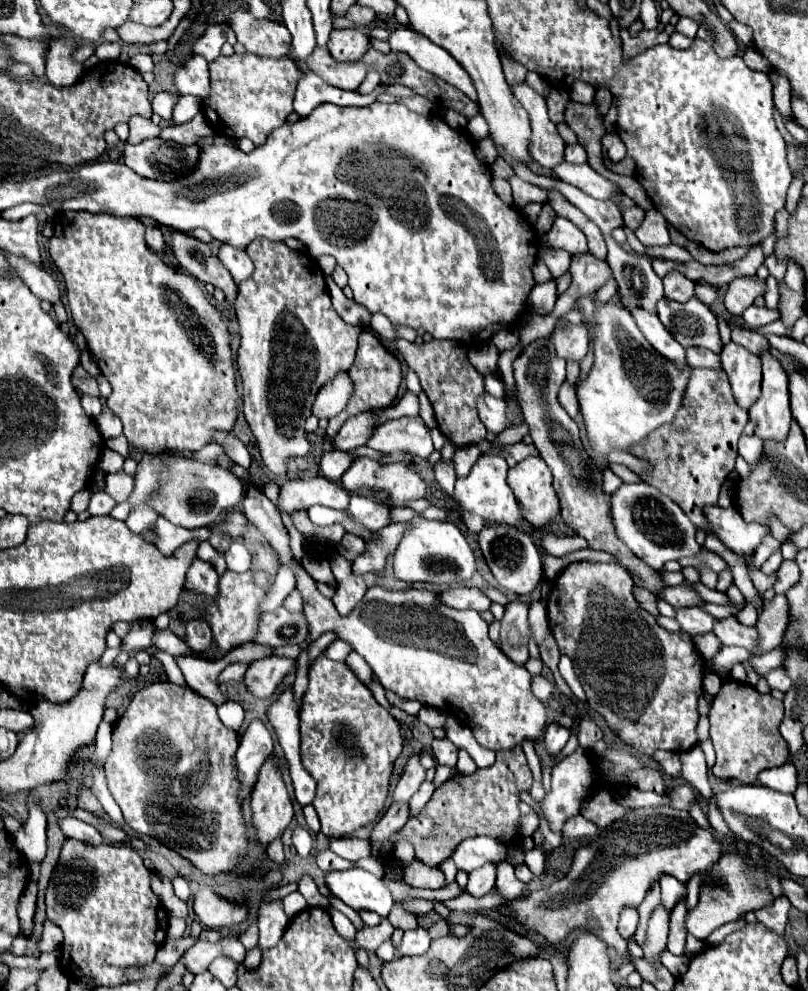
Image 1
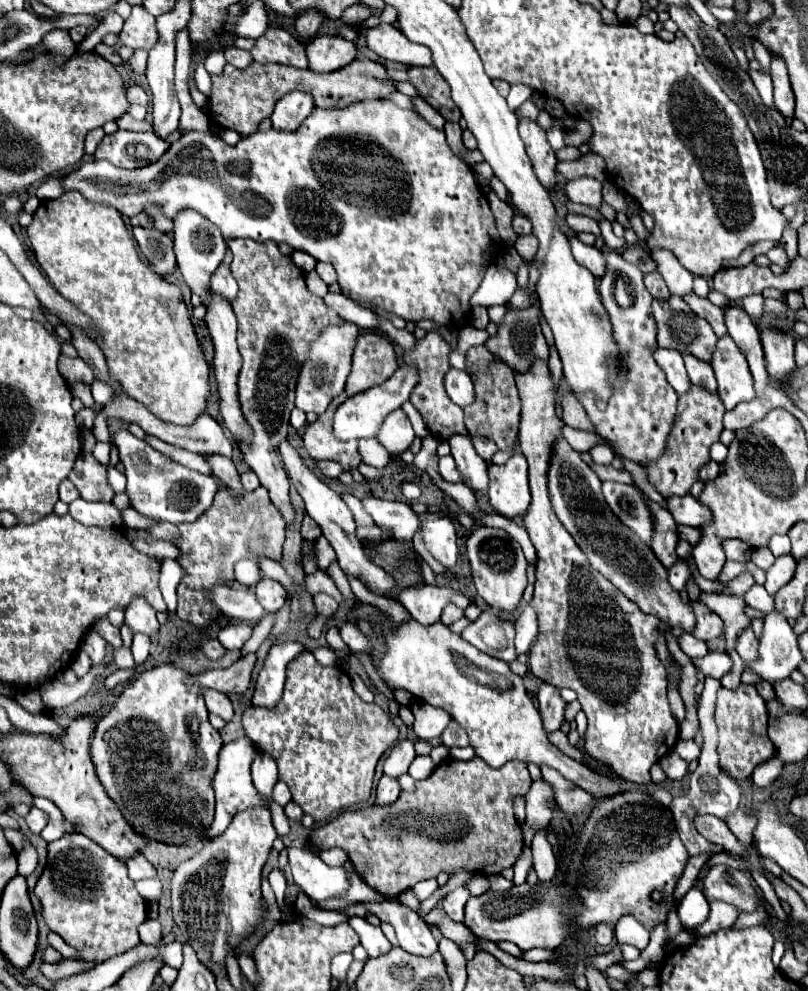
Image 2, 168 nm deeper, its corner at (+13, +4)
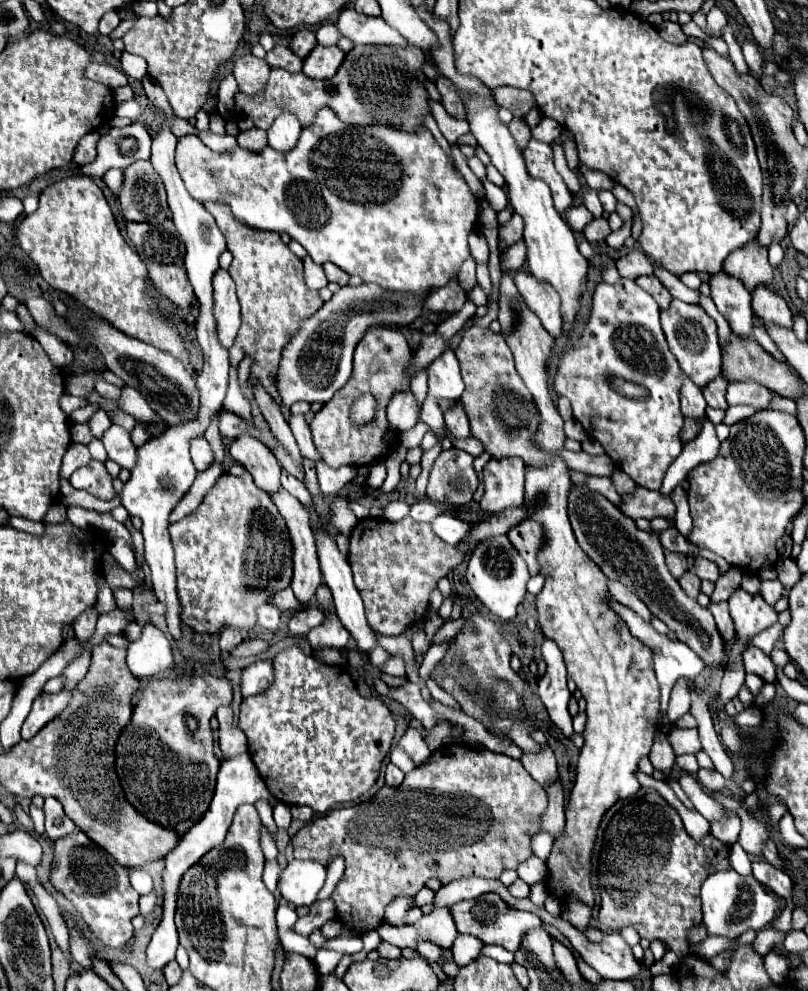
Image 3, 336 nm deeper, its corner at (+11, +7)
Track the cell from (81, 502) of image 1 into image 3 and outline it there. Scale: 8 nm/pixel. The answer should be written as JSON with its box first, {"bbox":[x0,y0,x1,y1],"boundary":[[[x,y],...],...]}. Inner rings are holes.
{"bbox":[60,443,91,479],"boundary":[[[80,443],[70,445],[70,449],[68,449],[64,455],[62,467],[60,467],[60,477],[70,479],[70,475],[72,475],[76,469],[87,465],[90,460],[91,455],[86,445],[80,445]]]}

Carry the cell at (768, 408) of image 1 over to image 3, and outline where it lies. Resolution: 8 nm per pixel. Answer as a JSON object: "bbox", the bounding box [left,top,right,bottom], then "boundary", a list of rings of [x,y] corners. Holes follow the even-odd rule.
{"bbox":[710,273,752,339],"boundary":[[[718,273],[718,277],[710,279],[712,299],[718,311],[730,323],[734,335],[748,339],[752,337],[752,295],[748,289],[742,289],[740,281],[734,277],[726,277],[726,273]]]}

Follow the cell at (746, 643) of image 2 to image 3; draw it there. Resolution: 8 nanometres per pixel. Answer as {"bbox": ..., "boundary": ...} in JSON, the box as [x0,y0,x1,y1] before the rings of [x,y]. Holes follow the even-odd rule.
{"bbox":[744,647,776,683],"boundary":[[[748,647],[746,649],[746,653],[744,653],[744,667],[746,667],[748,673],[760,675],[768,683],[772,683],[776,679],[776,671],[774,671],[772,659],[758,647]]]}

